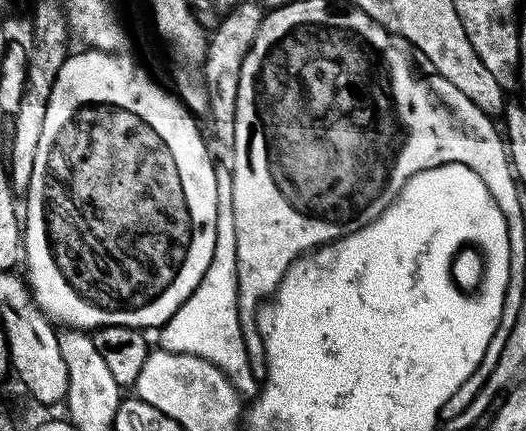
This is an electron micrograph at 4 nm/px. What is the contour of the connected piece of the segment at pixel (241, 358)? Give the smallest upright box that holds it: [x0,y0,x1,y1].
[158,190,257,398]

